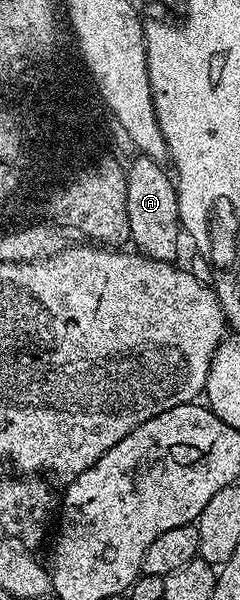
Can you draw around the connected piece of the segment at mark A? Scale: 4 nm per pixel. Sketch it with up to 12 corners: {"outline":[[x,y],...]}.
{"outline":[[154,157],[124,169],[129,239],[172,261],[183,232],[174,177]]}

